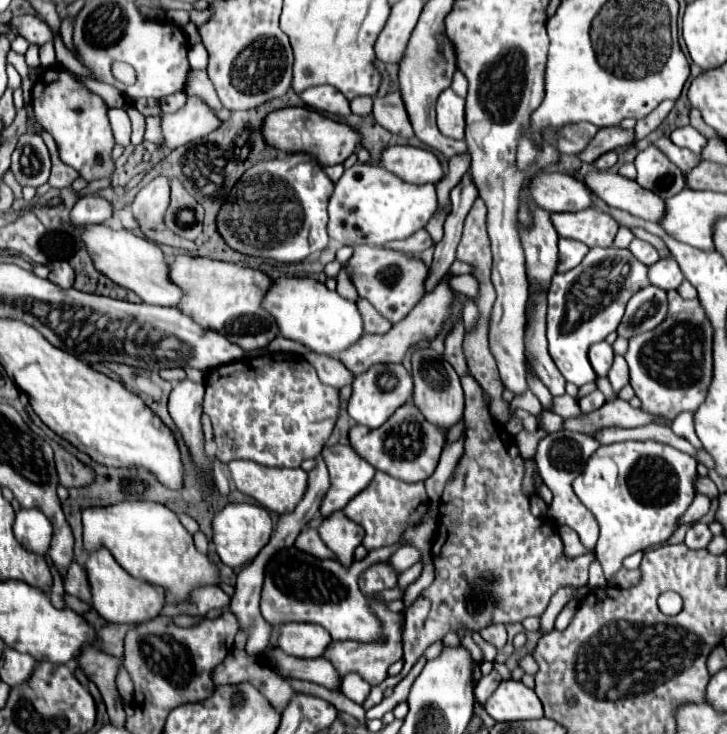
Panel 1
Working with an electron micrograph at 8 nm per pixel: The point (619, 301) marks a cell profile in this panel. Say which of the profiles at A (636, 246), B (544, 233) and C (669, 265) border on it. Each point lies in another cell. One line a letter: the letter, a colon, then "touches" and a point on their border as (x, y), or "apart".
A: touches (637, 259)
B: touches (550, 283)
C: touches (647, 276)

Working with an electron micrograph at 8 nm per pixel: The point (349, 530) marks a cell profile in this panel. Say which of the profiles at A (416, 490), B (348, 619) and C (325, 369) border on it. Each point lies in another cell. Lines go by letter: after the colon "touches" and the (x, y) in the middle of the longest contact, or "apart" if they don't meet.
A: touches (357, 523)
B: touches (342, 564)
C: apart

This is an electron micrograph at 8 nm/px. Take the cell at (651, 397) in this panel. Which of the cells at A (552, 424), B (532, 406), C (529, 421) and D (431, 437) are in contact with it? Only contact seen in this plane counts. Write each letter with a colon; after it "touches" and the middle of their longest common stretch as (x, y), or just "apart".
A: apart
B: apart
C: apart
D: apart

